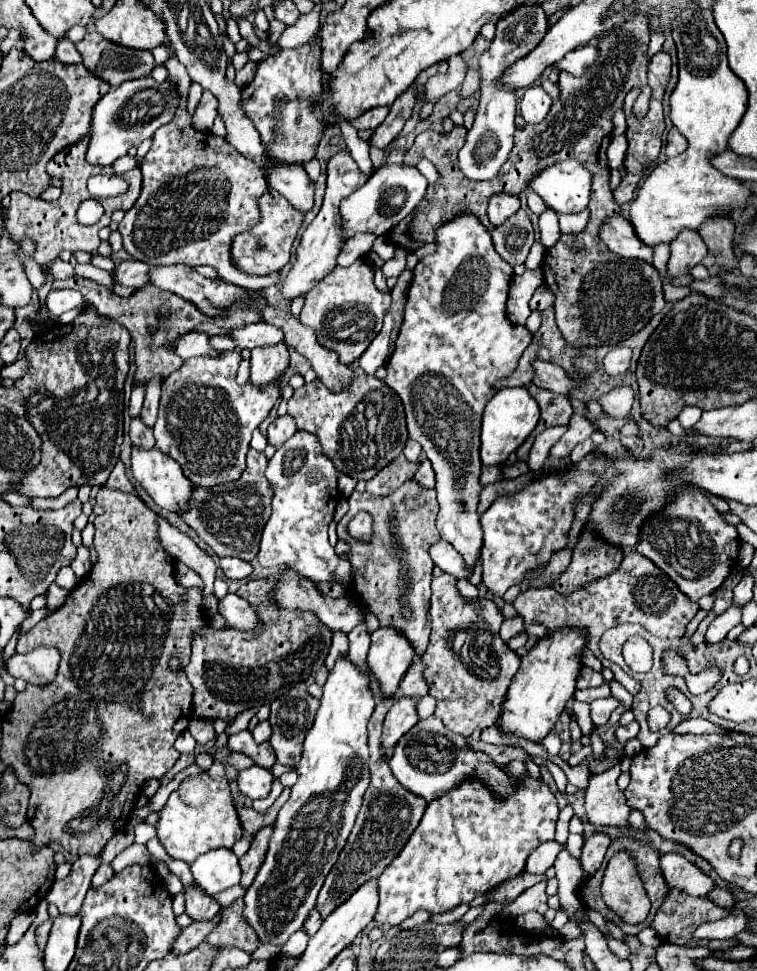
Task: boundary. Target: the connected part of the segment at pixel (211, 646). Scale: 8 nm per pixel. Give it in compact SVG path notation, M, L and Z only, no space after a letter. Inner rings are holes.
M286 567L274 569L264 579L248 581L236 591L238 597L250 603L264 623L260 633L248 633L230 627L220 631L204 627L194 631L192 659L184 669L194 687L194 717L216 717L230 721L246 709L270 705L276 697L288 693L296 681L306 681L324 665L332 641L330 629L326 629L326 625L322 625L314 613L278 609L272 587L282 573L286 573Z

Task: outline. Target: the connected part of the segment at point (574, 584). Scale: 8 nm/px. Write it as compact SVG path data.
M584 531L572 553L572 563L554 583L554 589L560 595L566 593L570 595L574 591L584 589L588 583L614 573L620 563L622 563L620 549L612 549L610 545L604 545L604 541L592 537L590 531Z

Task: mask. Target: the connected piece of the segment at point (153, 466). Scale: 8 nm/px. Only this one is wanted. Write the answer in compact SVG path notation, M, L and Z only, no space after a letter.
M132 449L132 475L160 509L168 509L174 513L188 509L188 501L192 497L194 485L190 485L190 481L182 473L182 467L172 457L158 453L158 449L150 449L150 451L148 449Z

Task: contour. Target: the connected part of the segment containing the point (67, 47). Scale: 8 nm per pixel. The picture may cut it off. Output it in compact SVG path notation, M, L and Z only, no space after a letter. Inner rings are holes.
M62 39L62 41L58 43L58 49L56 49L56 59L58 59L60 63L74 63L74 65L82 63L80 53L76 51L74 43L72 43L72 41L68 41L68 39Z

